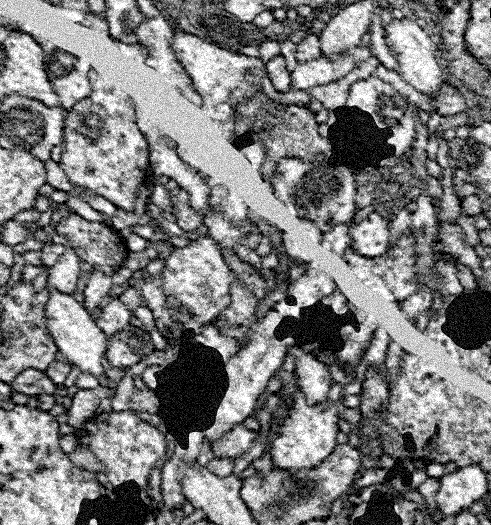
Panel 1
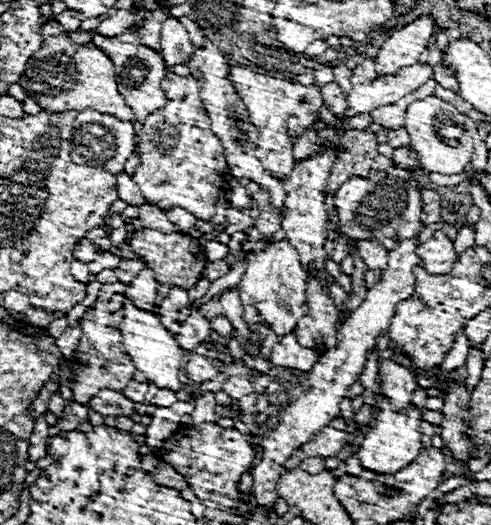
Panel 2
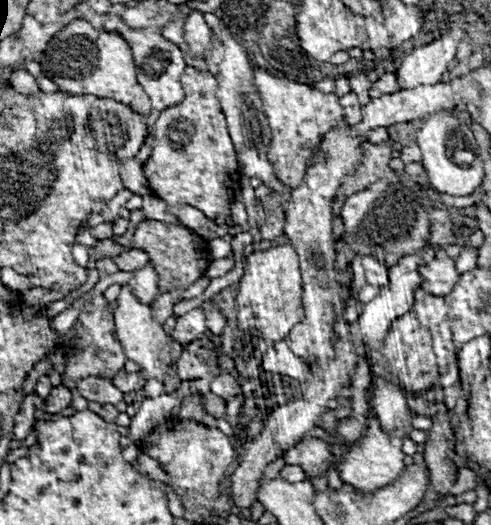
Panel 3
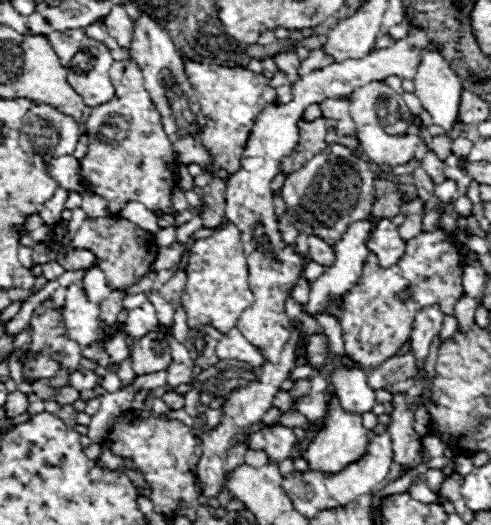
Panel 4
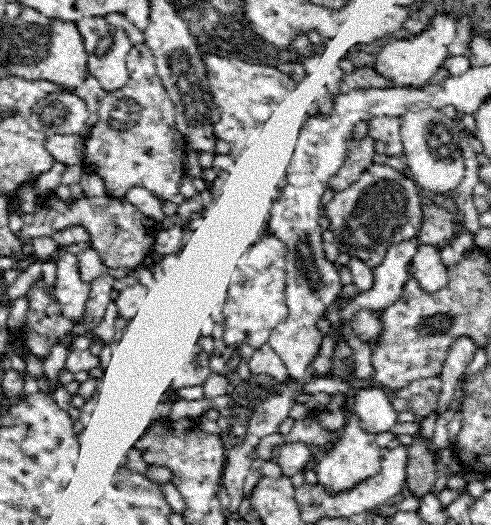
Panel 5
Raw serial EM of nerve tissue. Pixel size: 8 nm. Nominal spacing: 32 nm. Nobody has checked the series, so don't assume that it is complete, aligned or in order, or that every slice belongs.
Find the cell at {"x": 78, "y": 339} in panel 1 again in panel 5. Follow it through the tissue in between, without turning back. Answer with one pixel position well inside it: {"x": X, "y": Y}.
{"x": 71, "y": 293}

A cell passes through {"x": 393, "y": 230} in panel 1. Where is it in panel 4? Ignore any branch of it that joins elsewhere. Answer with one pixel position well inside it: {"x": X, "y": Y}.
{"x": 412, "y": 226}

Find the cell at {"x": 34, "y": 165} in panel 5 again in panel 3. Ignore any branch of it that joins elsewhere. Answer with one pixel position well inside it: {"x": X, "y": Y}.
{"x": 22, "y": 163}

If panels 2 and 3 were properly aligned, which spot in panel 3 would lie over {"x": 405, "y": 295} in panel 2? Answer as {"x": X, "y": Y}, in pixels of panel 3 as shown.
{"x": 402, "y": 313}

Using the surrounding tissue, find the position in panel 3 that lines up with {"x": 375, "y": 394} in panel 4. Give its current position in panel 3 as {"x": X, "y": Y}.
{"x": 417, "y": 421}

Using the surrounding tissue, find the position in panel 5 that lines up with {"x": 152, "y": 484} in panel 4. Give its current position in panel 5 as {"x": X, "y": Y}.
{"x": 182, "y": 497}

